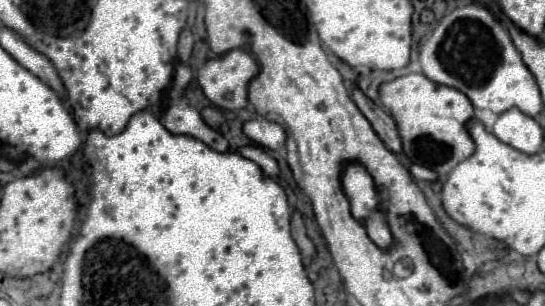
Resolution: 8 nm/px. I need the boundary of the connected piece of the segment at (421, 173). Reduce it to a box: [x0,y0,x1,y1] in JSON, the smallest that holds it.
[410,165,438,181]

